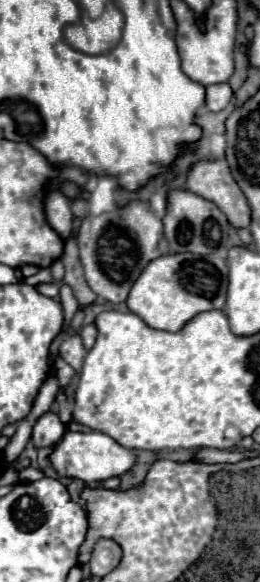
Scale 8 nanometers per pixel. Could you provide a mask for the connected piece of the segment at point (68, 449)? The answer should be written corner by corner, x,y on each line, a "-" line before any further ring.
68,431
52,453
52,465
62,477
70,477
70,479
76,477
82,479
84,483
98,483
108,477
120,477
128,473
134,467
134,463
136,463
136,455
130,449
118,445
110,435
100,431
90,431
90,433

